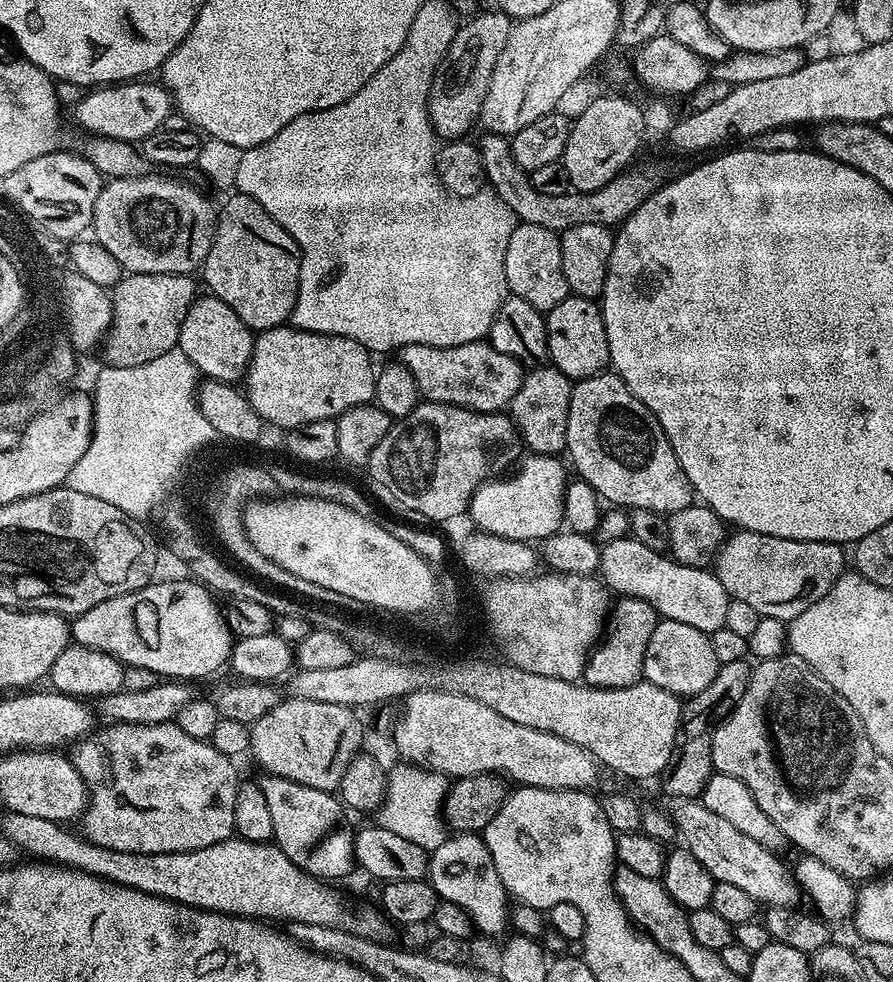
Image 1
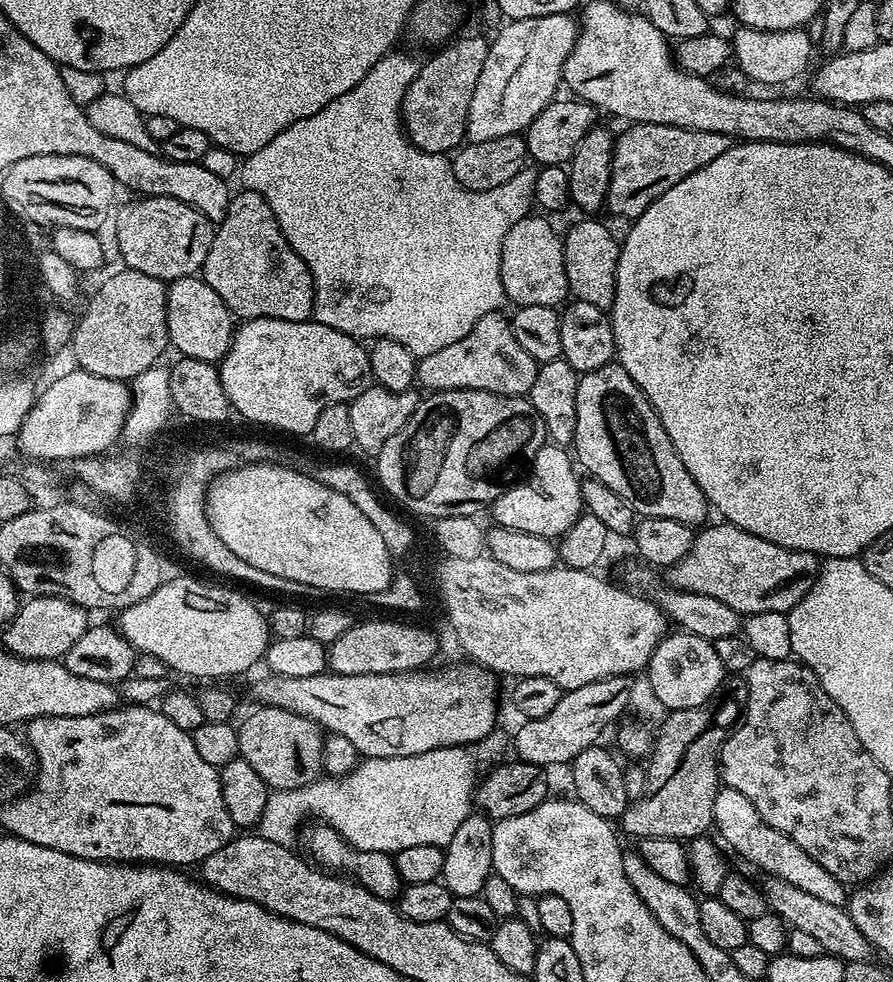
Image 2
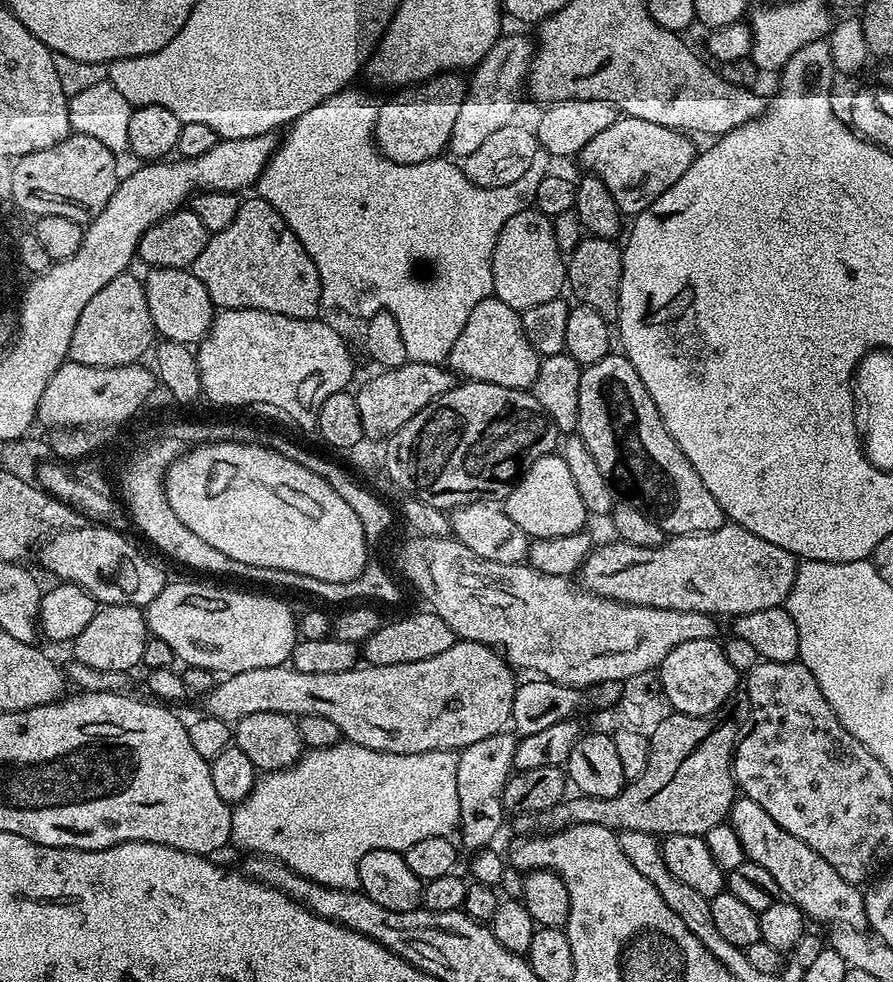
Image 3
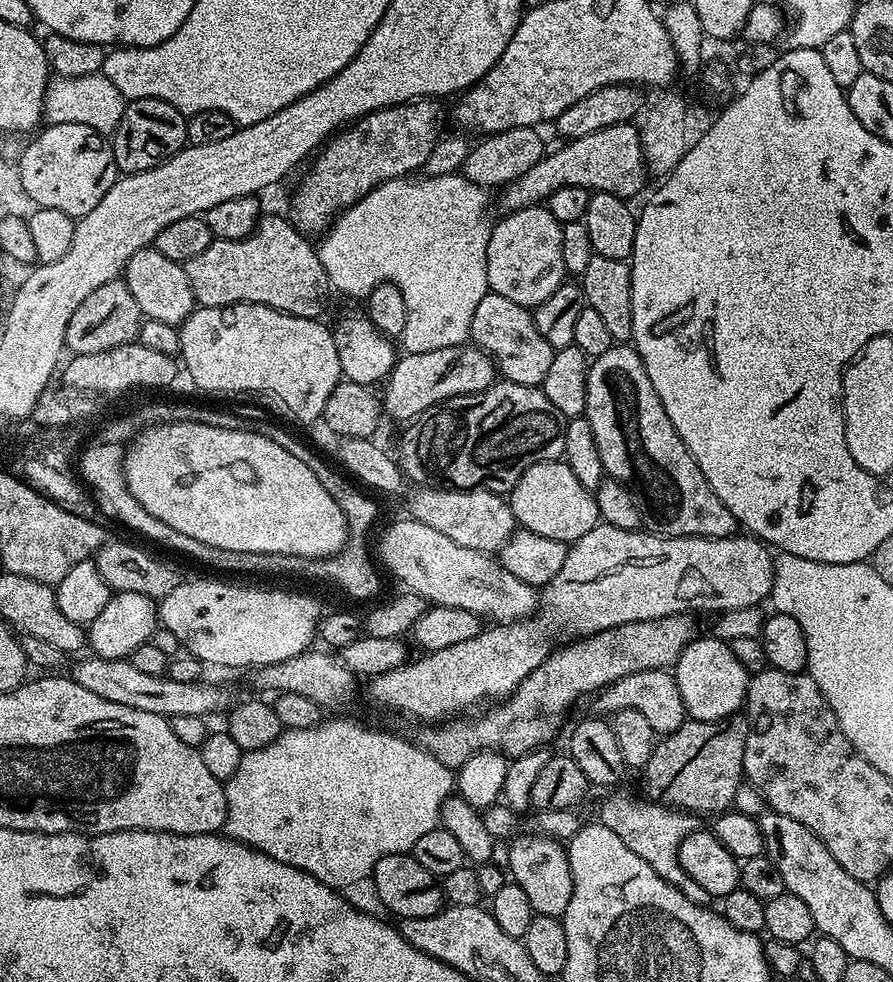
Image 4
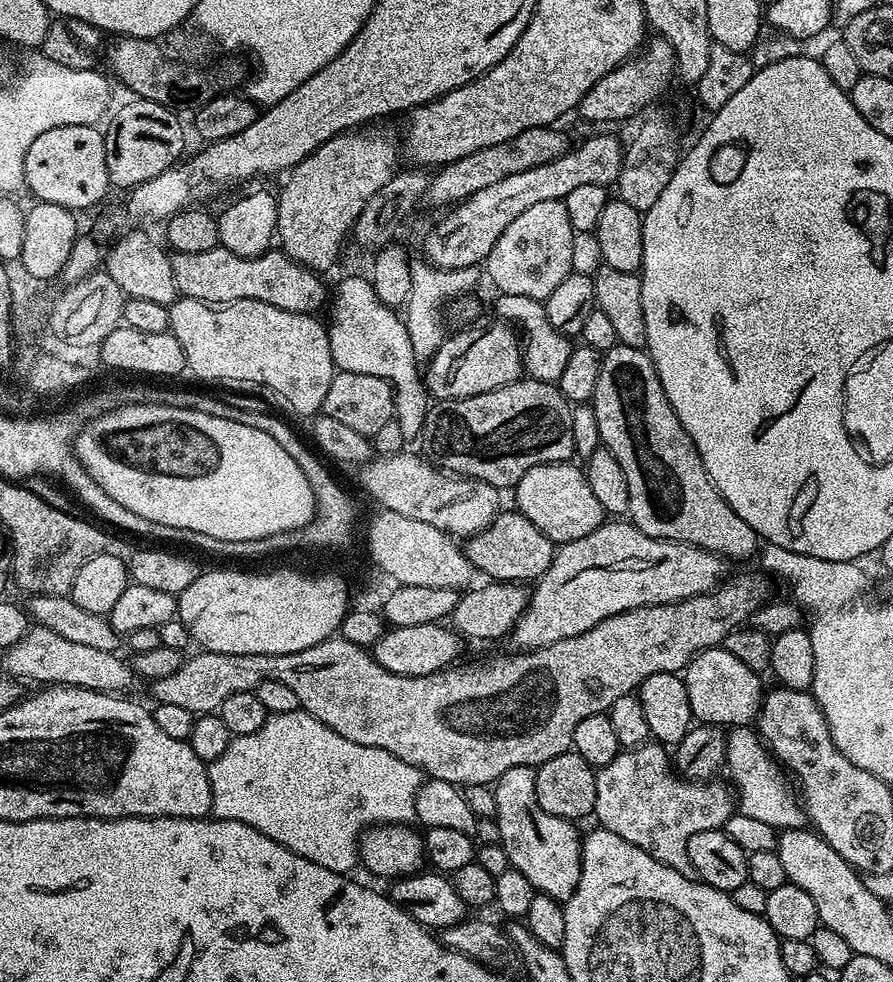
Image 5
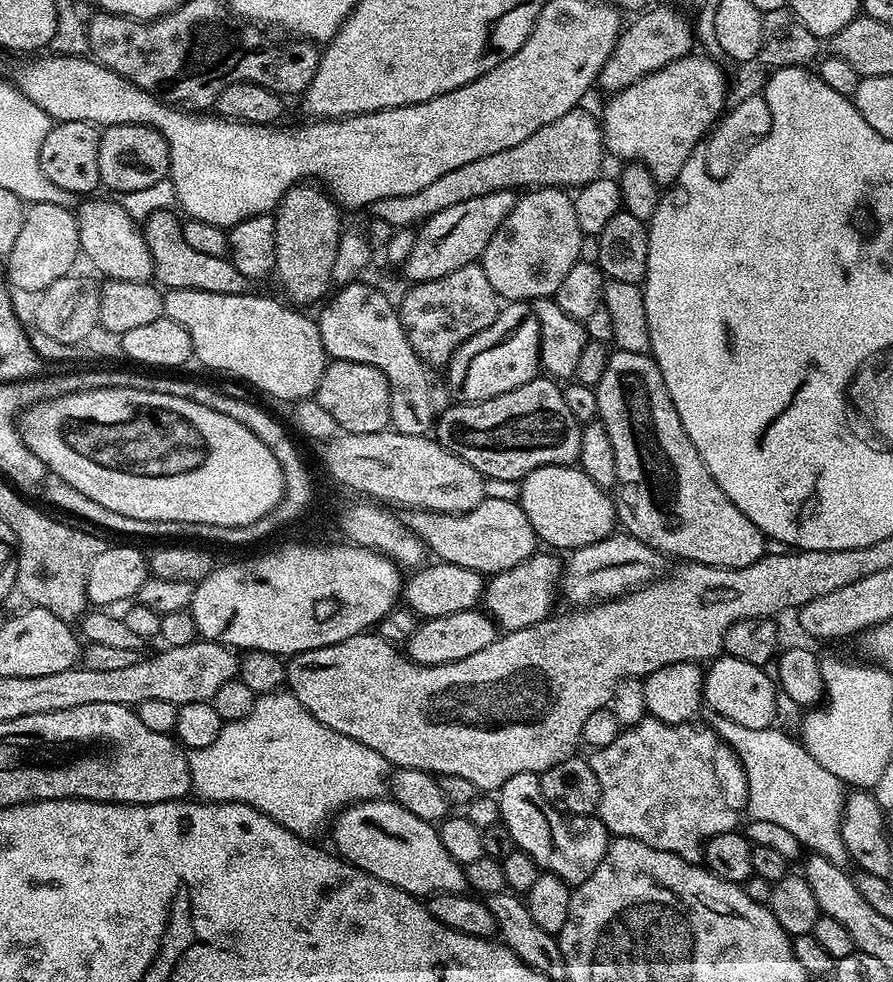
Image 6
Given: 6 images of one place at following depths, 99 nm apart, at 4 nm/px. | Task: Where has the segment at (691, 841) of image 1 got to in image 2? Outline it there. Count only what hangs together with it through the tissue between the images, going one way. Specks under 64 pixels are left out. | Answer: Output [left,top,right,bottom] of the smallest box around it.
[762,878,873,962]

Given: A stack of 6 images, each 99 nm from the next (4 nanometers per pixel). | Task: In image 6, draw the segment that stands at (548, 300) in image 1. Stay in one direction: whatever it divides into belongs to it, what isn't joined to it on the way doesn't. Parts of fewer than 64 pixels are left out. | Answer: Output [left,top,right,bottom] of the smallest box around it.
[482,186,585,302]

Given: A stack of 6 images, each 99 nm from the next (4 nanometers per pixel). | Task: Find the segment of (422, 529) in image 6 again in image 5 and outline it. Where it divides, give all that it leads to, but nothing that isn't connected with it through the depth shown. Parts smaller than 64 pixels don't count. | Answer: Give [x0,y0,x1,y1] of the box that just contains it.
[463,510,554,582]

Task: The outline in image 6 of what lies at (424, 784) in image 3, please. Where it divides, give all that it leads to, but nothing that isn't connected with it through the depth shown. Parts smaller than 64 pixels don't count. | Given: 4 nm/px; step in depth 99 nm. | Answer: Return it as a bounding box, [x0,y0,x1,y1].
[187,690,390,838]

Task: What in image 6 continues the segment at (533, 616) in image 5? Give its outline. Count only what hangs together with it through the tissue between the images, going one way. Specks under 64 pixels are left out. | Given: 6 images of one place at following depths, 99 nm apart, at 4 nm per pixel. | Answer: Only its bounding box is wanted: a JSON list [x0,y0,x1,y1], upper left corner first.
[560,534,665,606]

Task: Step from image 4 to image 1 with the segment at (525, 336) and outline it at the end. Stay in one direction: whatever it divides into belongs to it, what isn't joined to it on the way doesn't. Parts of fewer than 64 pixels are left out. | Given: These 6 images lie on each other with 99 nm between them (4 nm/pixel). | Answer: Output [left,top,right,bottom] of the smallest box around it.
[398,340,526,412]

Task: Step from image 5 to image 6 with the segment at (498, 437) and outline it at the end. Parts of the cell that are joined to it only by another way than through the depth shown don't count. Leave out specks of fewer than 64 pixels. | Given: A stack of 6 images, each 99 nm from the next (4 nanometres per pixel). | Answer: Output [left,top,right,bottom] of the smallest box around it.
[434,378,582,482]

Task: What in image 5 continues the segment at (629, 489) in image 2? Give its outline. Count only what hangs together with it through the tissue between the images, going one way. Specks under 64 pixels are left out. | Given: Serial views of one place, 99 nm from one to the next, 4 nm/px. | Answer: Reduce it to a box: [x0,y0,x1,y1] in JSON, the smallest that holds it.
[590,344,758,561]

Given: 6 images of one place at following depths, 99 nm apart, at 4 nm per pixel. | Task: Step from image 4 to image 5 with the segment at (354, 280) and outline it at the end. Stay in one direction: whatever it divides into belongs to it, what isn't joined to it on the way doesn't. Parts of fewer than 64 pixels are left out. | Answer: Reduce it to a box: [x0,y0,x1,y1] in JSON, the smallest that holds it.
[406,262,476,362]

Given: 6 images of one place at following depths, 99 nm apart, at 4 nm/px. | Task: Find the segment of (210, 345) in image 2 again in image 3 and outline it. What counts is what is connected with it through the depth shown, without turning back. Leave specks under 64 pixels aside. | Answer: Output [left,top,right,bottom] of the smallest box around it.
[143,268,214,346]

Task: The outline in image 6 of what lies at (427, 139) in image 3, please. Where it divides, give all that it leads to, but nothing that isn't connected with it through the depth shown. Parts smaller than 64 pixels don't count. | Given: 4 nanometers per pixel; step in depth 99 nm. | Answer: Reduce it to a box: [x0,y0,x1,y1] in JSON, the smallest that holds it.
[274,182,342,306]

